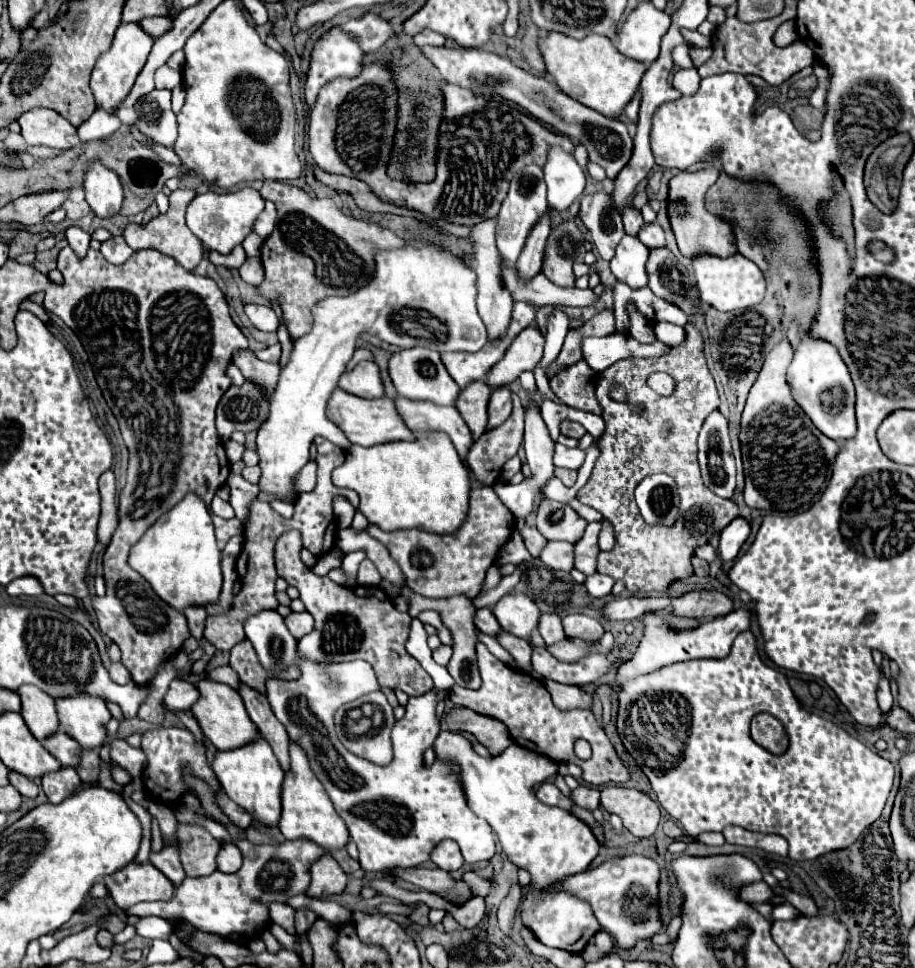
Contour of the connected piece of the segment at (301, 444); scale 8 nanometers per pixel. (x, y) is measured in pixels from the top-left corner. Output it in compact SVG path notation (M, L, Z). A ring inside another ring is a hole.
M409 241L407 247L403 249L393 249L393 251L377 251L375 253L375 277L367 287L361 287L357 293L351 293L347 297L327 297L313 309L313 329L311 333L299 337L295 341L291 359L285 369L281 369L277 389L271 399L271 409L267 421L261 425L257 433L257 453L259 453L259 467L261 467L261 477L259 477L259 489L261 493L273 493L279 499L281 497L297 497L299 491L295 489L297 475L309 461L309 445L311 441L321 435L335 443L341 449L349 449L349 439L341 429L327 419L325 415L325 405L337 387L337 381L345 369L345 363L351 359L355 351L355 339L367 331L371 335L377 335L379 339L409 349L409 347L427 347L435 349L439 353L443 351L465 351L465 353L475 353L487 343L487 331L485 325L477 313L475 307L475 297L477 297L477 287L475 287L475 271L459 263L449 251L441 251L437 247L419 243L419 241Z

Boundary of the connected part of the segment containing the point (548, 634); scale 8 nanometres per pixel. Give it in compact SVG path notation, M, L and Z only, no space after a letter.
M543 613L541 621L539 621L539 633L547 645L553 645L553 643L559 643L561 639L565 639L565 633L561 627L561 617L551 615L551 613Z

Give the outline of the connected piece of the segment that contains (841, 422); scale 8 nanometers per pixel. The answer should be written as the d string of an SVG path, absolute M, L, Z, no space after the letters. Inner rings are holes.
M809 333L803 337L795 357L787 369L787 381L791 387L791 395L797 405L805 411L805 415L813 421L813 425L827 435L829 439L841 443L857 431L855 423L855 389L849 377L845 363L841 361L837 349L833 345L813 339Z

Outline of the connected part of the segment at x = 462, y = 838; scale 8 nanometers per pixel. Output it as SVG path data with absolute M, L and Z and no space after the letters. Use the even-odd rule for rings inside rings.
M261 611L259 615L249 617L245 621L245 635L253 643L265 671L273 673L267 681L267 699L273 715L285 725L291 741L303 747L313 773L323 783L335 811L345 821L351 839L357 843L359 863L365 871L417 867L429 859L435 845L443 839L455 839L465 861L471 865L493 857L493 829L467 807L461 785L451 769L443 761L435 761L435 767L423 765L425 749L433 745L433 739L441 731L435 713L437 703L445 699L449 691L433 687L425 695L410 697L405 715L395 723L391 732L393 761L385 767L373 765L341 745L333 723L333 713L341 705L380 690L373 667L361 659L329 665L307 661L299 655L297 639L289 633L277 611ZM295 661L301 675L287 683L279 673Z

